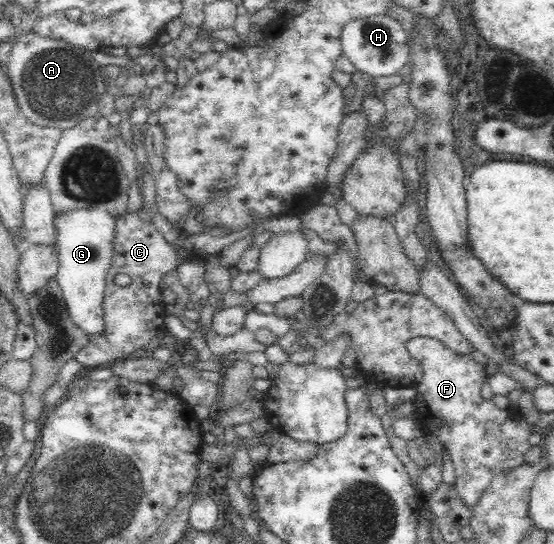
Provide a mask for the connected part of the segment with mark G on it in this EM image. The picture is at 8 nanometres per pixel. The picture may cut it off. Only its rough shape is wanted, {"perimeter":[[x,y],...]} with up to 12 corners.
{"perimeter":[[101,207],[54,218],[56,280],[71,319],[103,331],[116,216]]}

